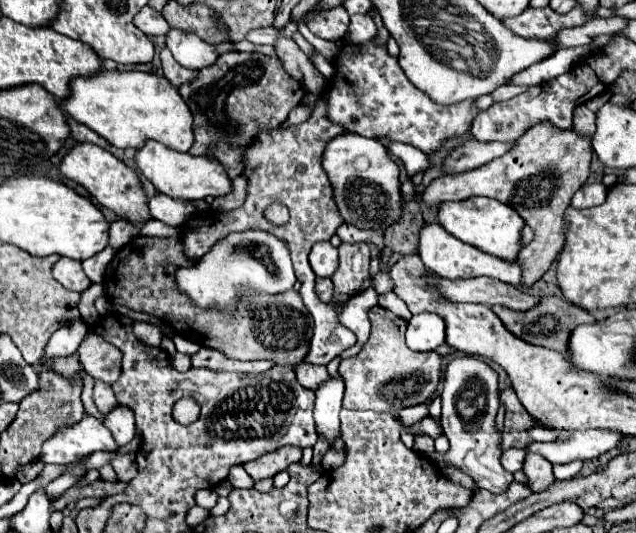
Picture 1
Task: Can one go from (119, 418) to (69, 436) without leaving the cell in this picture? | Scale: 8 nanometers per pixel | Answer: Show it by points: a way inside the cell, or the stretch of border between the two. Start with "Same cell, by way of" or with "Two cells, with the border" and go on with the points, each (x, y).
Two cells, with the border (103, 422), (104, 425), (112, 432), (112, 435), (114, 436), (116, 443), (121, 446)

